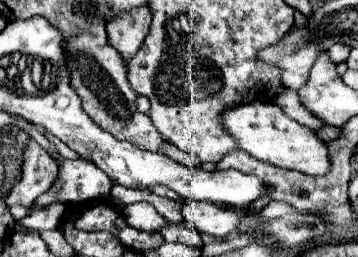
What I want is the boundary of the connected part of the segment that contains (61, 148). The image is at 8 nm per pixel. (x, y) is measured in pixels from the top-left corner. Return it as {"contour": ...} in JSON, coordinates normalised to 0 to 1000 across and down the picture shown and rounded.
{"contour":[[[123,514],[123,525],[142,556],[151,560],[159,595],[168,599],[173,611],[196,623],[221,619],[221,599],[198,584],[184,560],[170,553],[170,545],[165,545],[159,533],[148,529],[134,514]]]}

